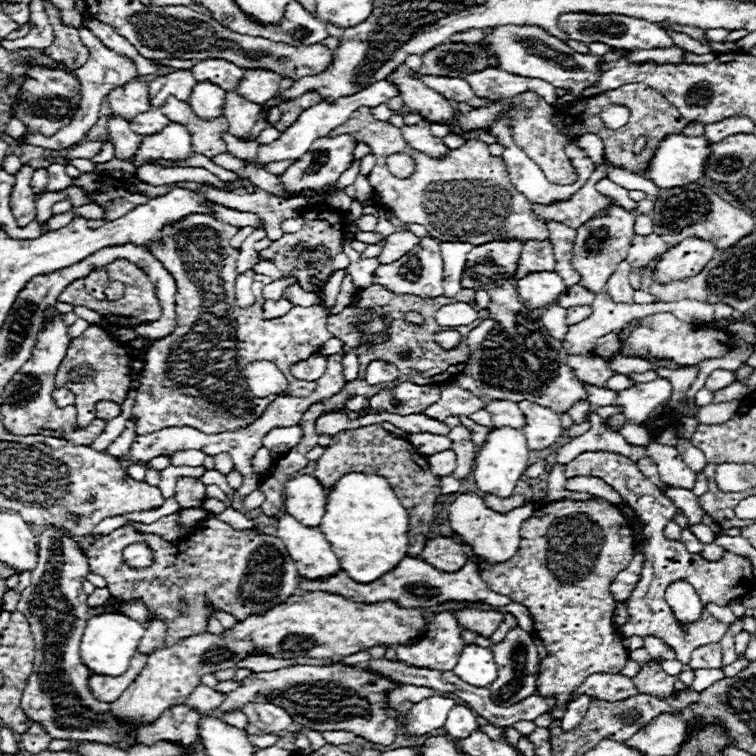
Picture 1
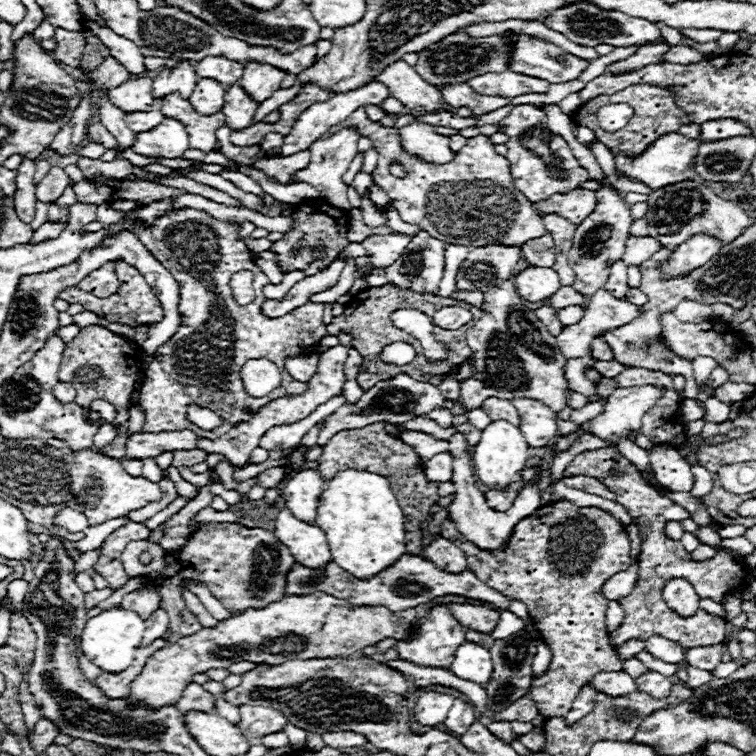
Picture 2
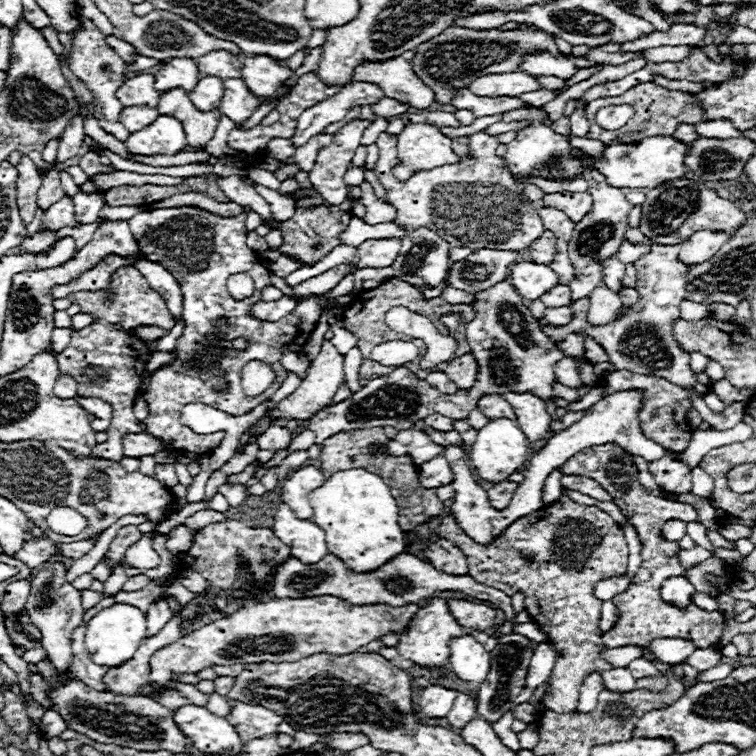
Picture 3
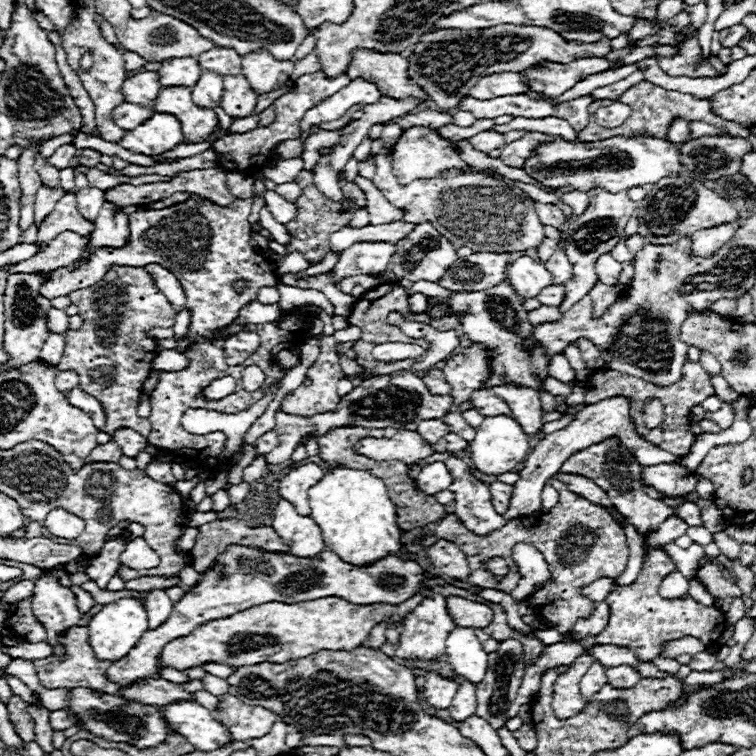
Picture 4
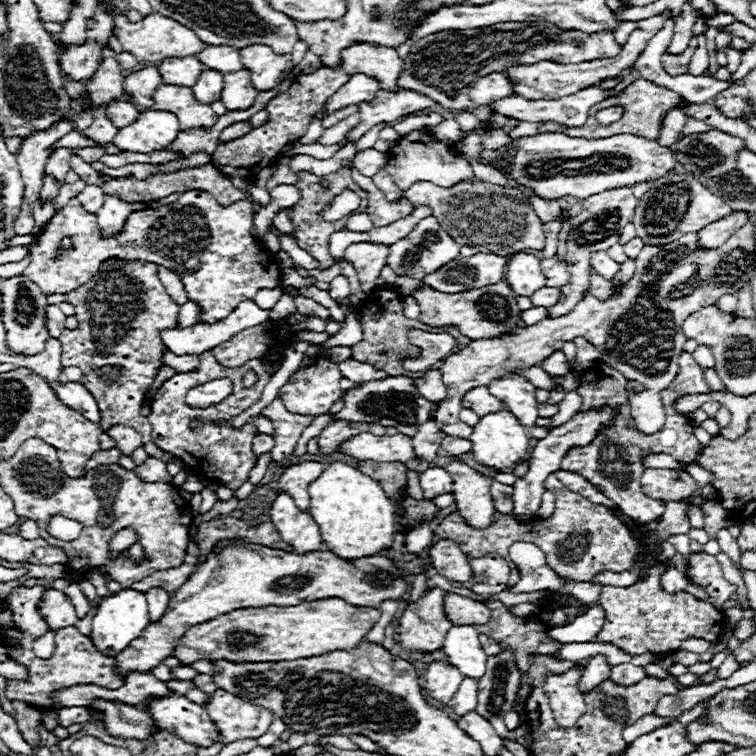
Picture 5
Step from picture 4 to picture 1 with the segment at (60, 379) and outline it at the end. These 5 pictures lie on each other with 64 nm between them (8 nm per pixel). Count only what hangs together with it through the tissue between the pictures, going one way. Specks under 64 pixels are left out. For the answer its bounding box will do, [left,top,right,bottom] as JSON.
[52,388,74,406]

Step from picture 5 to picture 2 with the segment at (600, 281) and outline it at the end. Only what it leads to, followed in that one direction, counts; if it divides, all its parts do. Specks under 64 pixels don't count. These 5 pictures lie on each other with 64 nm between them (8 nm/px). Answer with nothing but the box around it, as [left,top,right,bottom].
[558,290,640,358]

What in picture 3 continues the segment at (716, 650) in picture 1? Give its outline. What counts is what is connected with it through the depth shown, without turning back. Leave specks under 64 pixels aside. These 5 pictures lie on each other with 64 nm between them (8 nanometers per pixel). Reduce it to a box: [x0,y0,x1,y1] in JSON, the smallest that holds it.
[686,646,722,672]

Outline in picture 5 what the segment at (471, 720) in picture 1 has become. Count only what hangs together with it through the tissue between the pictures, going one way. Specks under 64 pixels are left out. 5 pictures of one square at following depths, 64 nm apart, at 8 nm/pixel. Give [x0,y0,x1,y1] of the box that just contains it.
[450,678,478,716]

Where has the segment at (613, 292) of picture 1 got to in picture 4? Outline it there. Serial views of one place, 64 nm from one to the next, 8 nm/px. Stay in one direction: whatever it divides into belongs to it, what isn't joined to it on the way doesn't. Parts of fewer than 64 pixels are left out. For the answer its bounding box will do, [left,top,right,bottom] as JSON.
[596,254,622,286]

